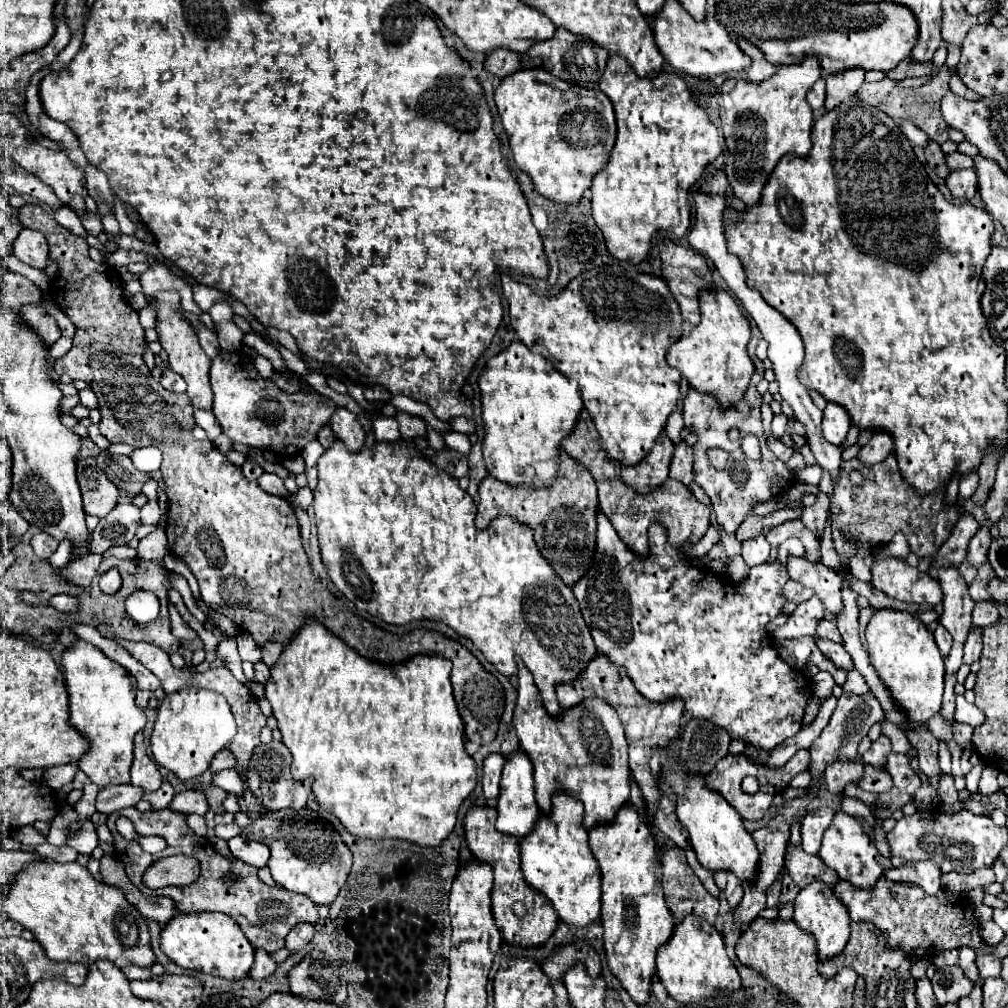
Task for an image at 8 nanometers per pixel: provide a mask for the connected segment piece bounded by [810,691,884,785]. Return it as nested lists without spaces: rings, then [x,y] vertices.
[[[844,691],[842,697],[838,699],[838,707],[828,723],[828,727],[822,731],[822,735],[812,743],[810,747],[810,773],[812,773],[812,785],[816,783],[816,775],[824,773],[826,763],[834,761],[836,757],[848,757],[854,759],[856,757],[856,749],[862,737],[868,735],[868,729],[884,719],[884,711],[878,703],[878,699],[872,693],[866,695],[854,695]]]

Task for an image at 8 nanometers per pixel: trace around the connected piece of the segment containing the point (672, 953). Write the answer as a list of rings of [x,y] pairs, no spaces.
[[[688,913],[674,927],[670,941],[666,941],[666,945],[658,949],[656,969],[668,995],[680,1003],[698,1003],[704,997],[716,995],[718,989],[740,987],[740,975],[726,955],[722,933],[718,933],[716,927],[710,925],[706,919],[692,913]]]

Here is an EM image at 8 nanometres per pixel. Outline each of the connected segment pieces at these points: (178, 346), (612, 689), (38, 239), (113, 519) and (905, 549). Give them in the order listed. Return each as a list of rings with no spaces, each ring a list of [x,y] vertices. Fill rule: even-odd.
[[[178,291],[156,293],[156,301],[152,303],[152,307],[158,311],[160,325],[156,327],[156,331],[158,331],[158,339],[162,343],[162,349],[168,353],[170,369],[174,369],[178,375],[182,375],[184,381],[188,383],[186,395],[190,397],[192,407],[210,411],[212,409],[212,387],[210,387],[210,379],[208,379],[210,359],[202,351],[202,347],[198,343],[198,335],[192,331],[190,323],[180,315],[180,295],[178,295]]]
[[[596,653],[592,657],[592,661],[588,661],[586,669],[580,673],[580,677],[576,677],[574,681],[568,681],[568,683],[562,683],[562,685],[556,685],[556,693],[558,693],[558,701],[560,701],[560,707],[562,709],[568,709],[572,705],[576,705],[578,701],[590,697],[590,695],[598,695],[598,697],[604,697],[618,713],[622,725],[624,725],[624,731],[626,731],[626,741],[628,741],[628,755],[630,755],[630,769],[632,769],[632,777],[634,781],[640,785],[642,789],[642,795],[648,803],[648,809],[650,813],[656,811],[658,807],[658,799],[660,799],[660,793],[658,793],[658,781],[652,777],[650,773],[650,749],[654,745],[660,745],[660,747],[666,747],[670,745],[674,739],[678,739],[678,731],[680,731],[680,717],[682,717],[682,711],[684,711],[684,705],[682,705],[682,699],[674,699],[674,701],[664,701],[664,703],[652,703],[652,701],[646,701],[636,689],[634,689],[634,683],[630,681],[628,673],[620,667],[620,665],[614,665],[610,659],[606,659],[602,653]]]
[[[22,229],[14,241],[14,255],[30,267],[44,269],[48,265],[46,237],[34,229]]]
[[[116,505],[106,519],[100,519],[94,529],[94,545],[98,553],[114,545],[126,545],[140,527],[140,509],[130,505]]]
[[[898,531],[890,543],[886,543],[884,547],[880,547],[880,551],[876,553],[876,557],[880,557],[880,559],[888,559],[888,557],[906,557],[908,553],[910,553],[908,539],[906,539],[906,535],[904,535],[902,531]]]

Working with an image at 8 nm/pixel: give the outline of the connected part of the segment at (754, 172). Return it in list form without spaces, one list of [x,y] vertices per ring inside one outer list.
[[[804,57],[794,65],[778,65],[774,77],[754,83],[746,79],[726,79],[720,87],[720,117],[726,139],[726,171],[732,193],[746,205],[754,205],[760,199],[762,187],[772,173],[778,159],[786,153],[804,157],[810,147],[812,109],[806,101],[806,91],[822,77],[818,61]]]

